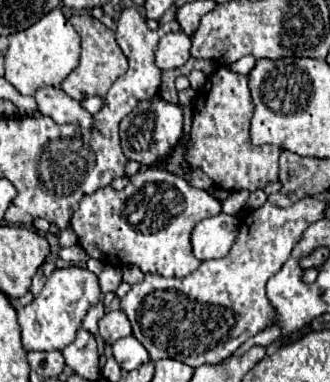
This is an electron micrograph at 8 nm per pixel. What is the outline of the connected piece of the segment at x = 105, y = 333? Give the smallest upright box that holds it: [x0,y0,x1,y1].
[98,311,132,345]

